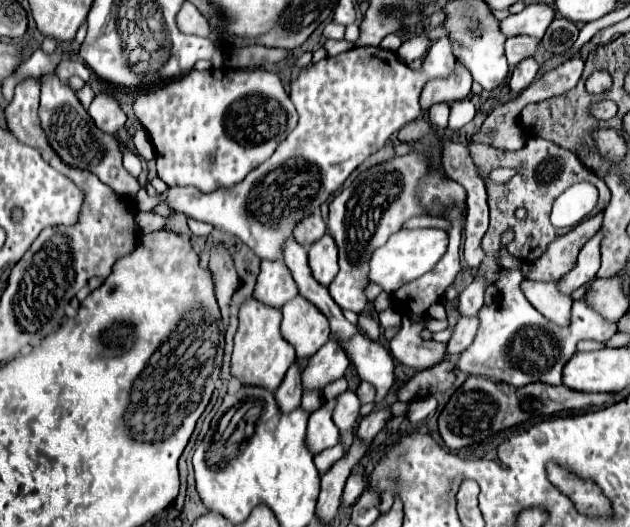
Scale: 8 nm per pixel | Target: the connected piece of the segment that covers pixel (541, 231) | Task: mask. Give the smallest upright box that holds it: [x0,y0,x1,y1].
[468,137,610,285]

